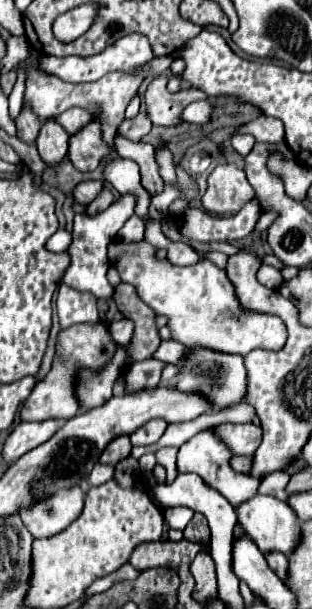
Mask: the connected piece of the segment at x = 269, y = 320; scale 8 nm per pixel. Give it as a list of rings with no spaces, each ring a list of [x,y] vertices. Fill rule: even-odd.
[[[119,240],[111,242],[109,260],[119,270],[121,280],[133,284],[137,296],[147,306],[151,306],[157,314],[167,316],[171,338],[179,340],[179,342],[175,340],[161,342],[159,350],[153,354],[153,358],[157,360],[179,364],[185,354],[183,344],[187,346],[199,344],[205,348],[213,348],[227,354],[241,354],[241,356],[247,356],[255,348],[281,350],[285,346],[287,328],[283,320],[273,314],[243,310],[225,270],[217,268],[209,260],[197,262],[195,266],[189,268],[173,266],[169,260],[157,260],[155,248],[143,240],[137,244],[123,244]]]

